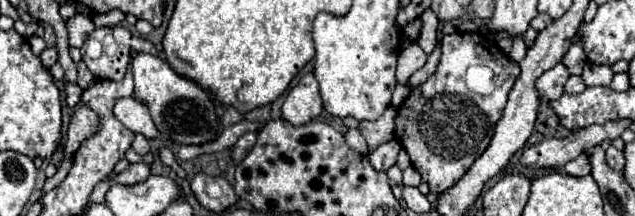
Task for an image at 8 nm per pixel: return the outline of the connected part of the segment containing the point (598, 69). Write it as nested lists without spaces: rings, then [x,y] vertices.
[[[586,64],[582,72],[582,80],[586,86],[608,86],[612,82],[612,68],[610,66],[596,66]]]

